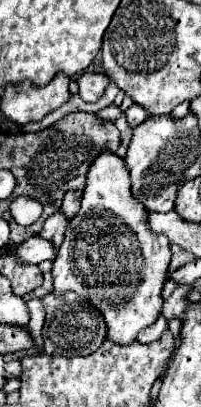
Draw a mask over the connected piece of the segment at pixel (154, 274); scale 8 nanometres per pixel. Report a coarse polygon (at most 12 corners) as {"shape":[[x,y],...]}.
{"shape":[[122,157],[90,165],[54,259],[132,345],[162,313],[170,241],[146,225]]}

